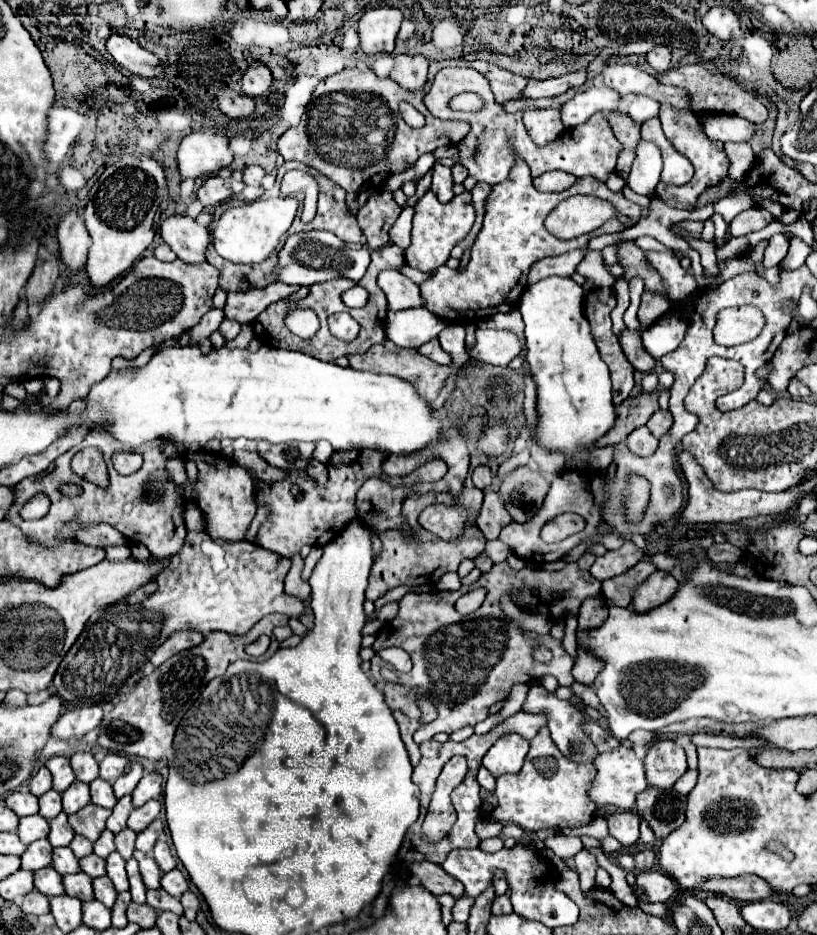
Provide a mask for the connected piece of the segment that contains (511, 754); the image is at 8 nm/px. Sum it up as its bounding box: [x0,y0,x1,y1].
[483,733,529,777]

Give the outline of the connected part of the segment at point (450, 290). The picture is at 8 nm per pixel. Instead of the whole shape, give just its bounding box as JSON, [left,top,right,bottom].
[419,161,641,325]

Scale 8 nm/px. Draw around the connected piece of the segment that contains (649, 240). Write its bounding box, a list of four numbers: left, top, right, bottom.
[635,236,669,251]

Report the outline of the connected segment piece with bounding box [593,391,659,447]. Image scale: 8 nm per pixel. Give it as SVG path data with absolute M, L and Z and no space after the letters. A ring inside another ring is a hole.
M639 393L641 397L629 397L621 405L615 405L615 425L599 439L593 443L593 447L607 447L607 445L617 445L621 443L633 429L645 425L649 417L659 409L657 403L657 393Z

